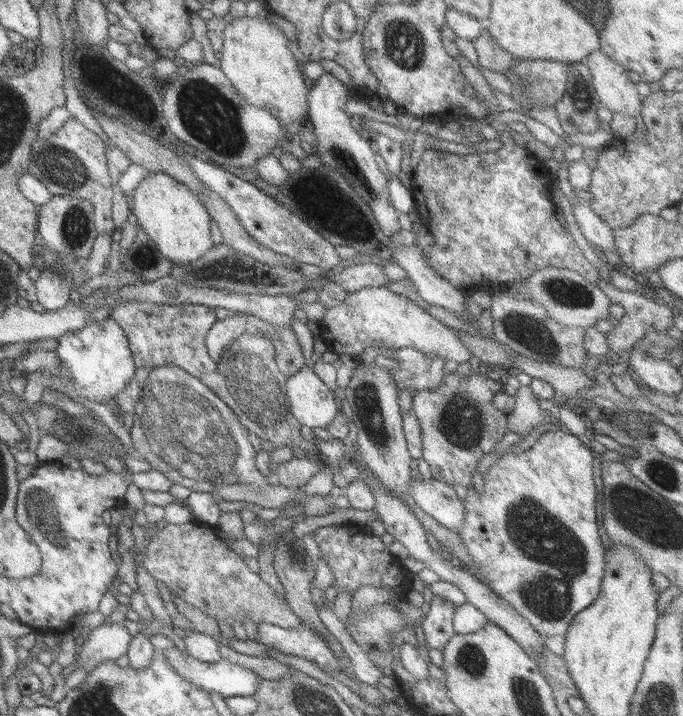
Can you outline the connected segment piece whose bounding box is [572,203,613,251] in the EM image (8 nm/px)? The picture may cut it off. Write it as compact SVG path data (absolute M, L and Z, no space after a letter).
M572 203L573 218L577 222L583 238L589 246L600 251L613 251L612 228L589 208L585 203L574 205Z

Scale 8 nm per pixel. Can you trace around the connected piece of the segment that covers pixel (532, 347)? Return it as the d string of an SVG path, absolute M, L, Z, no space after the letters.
M511 295L495 296L495 302L491 302L489 310L495 342L505 345L517 355L567 368L581 368L582 362L589 356L582 347L584 329L552 321L543 306L532 300L513 298Z

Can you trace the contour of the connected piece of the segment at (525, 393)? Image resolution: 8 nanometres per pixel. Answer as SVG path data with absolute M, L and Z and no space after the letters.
M520 385L512 397L515 406L506 414L507 432L529 432L533 426L542 423L545 413L539 409L538 399L533 396L527 385Z

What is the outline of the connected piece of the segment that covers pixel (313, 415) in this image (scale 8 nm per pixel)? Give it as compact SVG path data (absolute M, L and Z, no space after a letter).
M303 365L295 374L284 381L284 395L289 414L303 426L326 428L340 412L339 401L334 392L317 378L314 370Z

